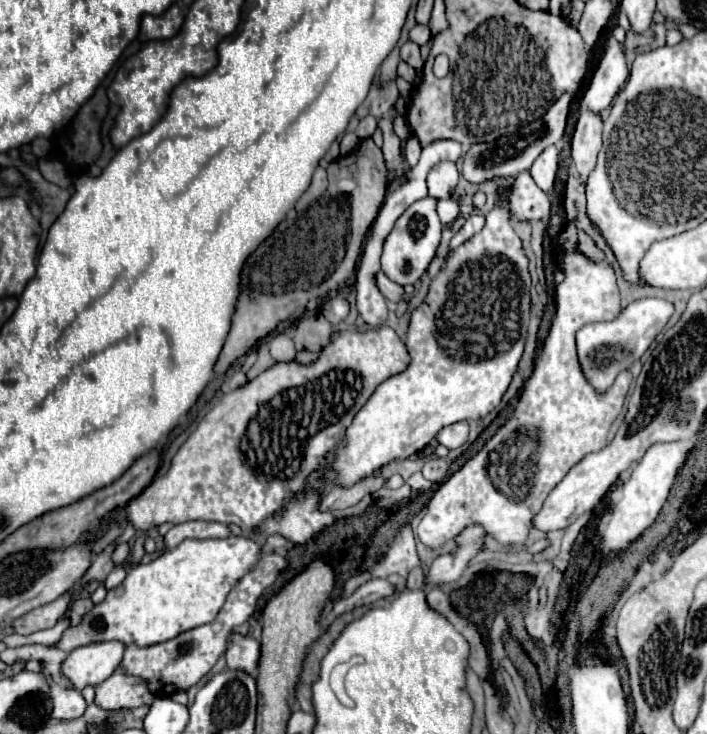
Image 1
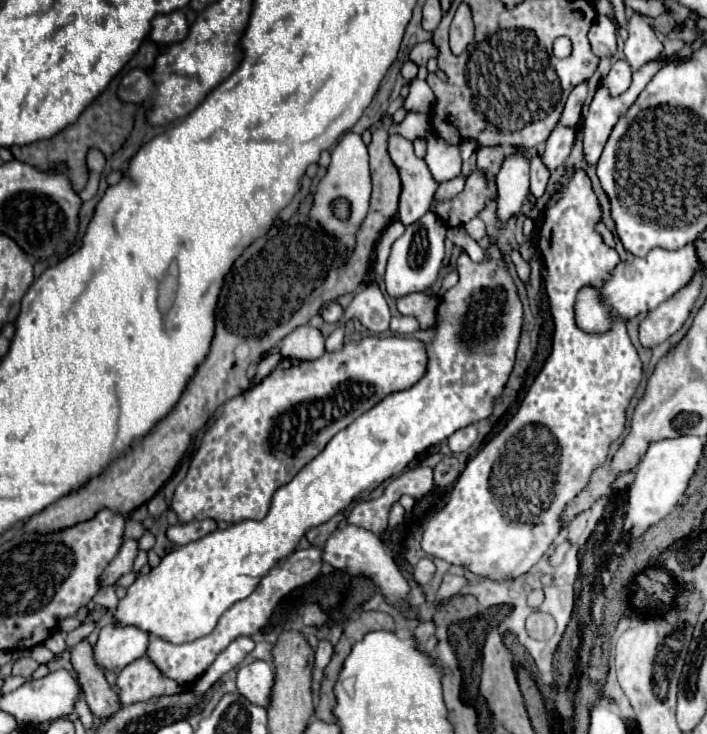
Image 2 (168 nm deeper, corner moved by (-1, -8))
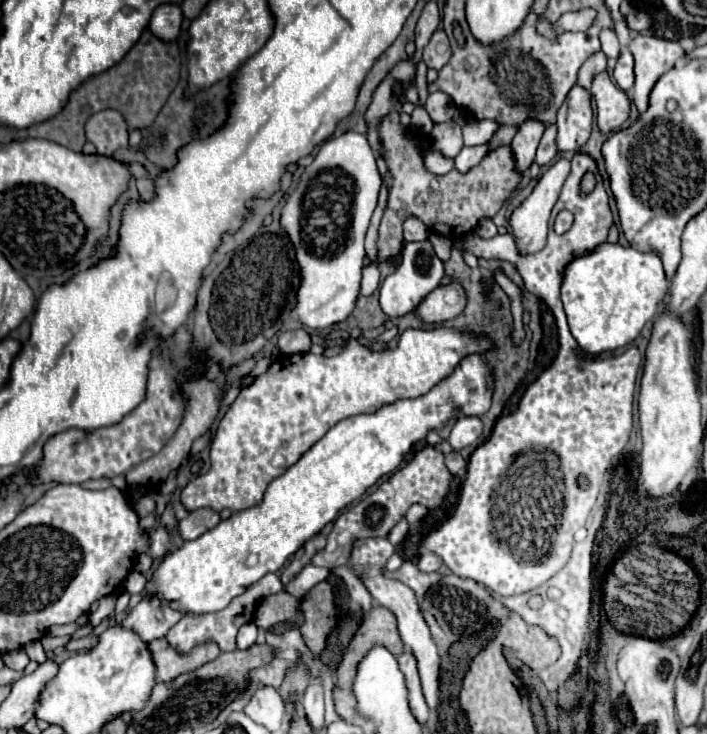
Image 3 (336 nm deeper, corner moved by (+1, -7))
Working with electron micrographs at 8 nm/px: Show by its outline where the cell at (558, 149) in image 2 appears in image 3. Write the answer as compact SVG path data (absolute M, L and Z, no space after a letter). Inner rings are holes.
M578 85L570 89L566 101L558 109L556 127L558 151L578 151L588 141L592 129L592 105L586 89Z

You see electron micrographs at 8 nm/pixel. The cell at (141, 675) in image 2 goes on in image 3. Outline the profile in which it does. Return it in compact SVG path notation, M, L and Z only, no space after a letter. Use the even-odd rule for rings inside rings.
M166 639L152 641L148 645L148 649L150 649L150 655L156 665L156 683L168 683L168 681L176 679L178 675L192 673L198 667L202 667L204 663L208 663L220 655L220 649L216 645L202 645L202 647L194 649L194 653L182 657L182 655L174 653L174 649L170 649L170 645L166 645Z

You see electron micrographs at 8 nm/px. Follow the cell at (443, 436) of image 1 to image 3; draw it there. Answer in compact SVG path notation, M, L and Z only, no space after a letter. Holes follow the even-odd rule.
M460 417L452 427L448 443L452 445L452 449L460 451L472 445L480 437L480 433L482 433L482 421L478 417Z

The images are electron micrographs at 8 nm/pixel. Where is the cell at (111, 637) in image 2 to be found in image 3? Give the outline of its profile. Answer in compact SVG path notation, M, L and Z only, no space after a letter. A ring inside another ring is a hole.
M140 601L122 621L124 629L134 631L144 643L160 639L168 633L172 625L182 619L182 613L174 613L170 607L158 601Z

